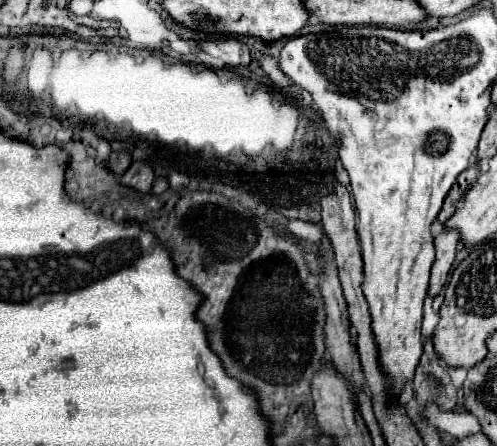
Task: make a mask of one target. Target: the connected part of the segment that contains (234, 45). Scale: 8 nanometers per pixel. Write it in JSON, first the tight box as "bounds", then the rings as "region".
{"bounds":[200,38,252,68],"region":[[[232,38],[232,40],[206,40],[206,42],[200,42],[200,46],[206,54],[220,58],[226,66],[240,68],[240,66],[248,66],[252,62],[250,48],[242,40],[236,40],[236,38]]]}

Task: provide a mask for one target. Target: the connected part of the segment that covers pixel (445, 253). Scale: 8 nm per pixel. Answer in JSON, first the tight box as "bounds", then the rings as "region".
{"bounds":[428,230,460,298],"region":[[[442,230],[434,238],[434,248],[436,248],[436,260],[432,264],[432,274],[430,274],[430,286],[428,286],[428,296],[436,298],[438,292],[444,288],[444,282],[448,278],[448,272],[452,268],[454,256],[456,256],[456,246],[460,244],[458,232],[452,230]]]}

